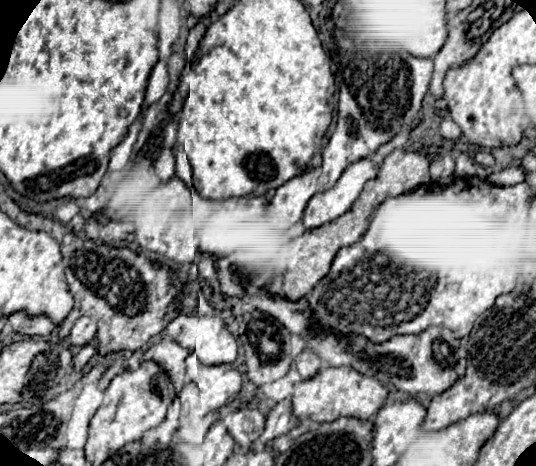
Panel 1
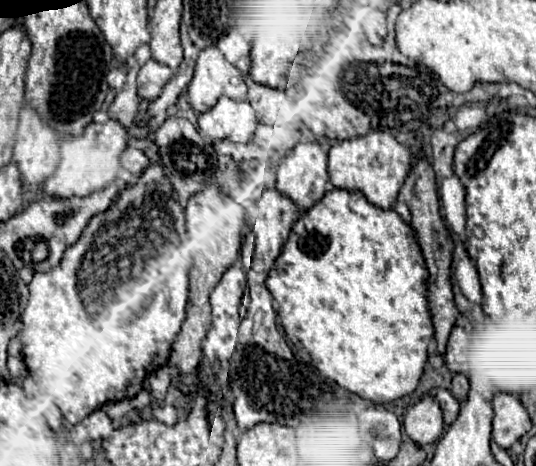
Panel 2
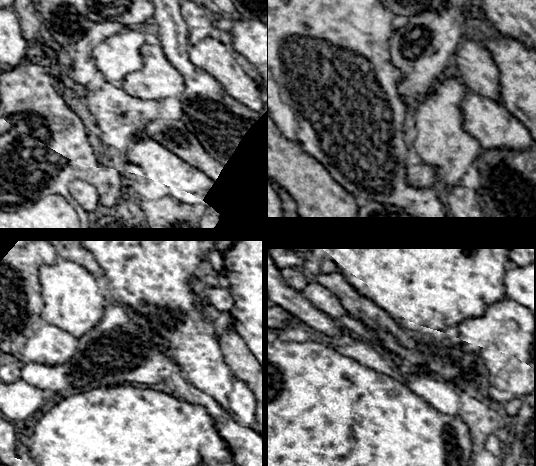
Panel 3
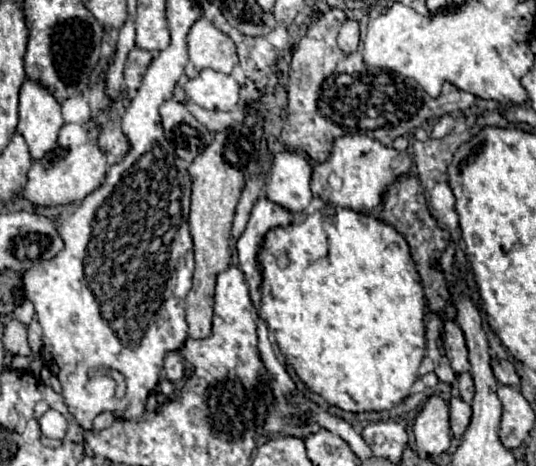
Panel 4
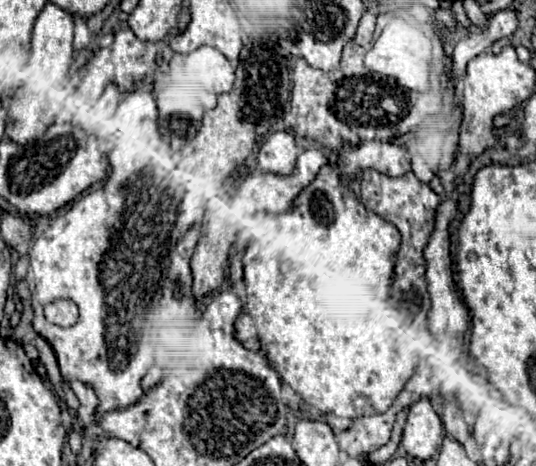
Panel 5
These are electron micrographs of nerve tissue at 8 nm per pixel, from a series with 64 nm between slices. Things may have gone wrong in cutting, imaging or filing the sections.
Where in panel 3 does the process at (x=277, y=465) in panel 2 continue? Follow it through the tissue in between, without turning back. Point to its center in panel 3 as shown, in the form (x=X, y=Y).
(x=71, y=298)

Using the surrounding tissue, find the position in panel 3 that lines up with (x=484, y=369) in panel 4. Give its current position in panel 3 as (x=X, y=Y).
(x=295, y=306)

